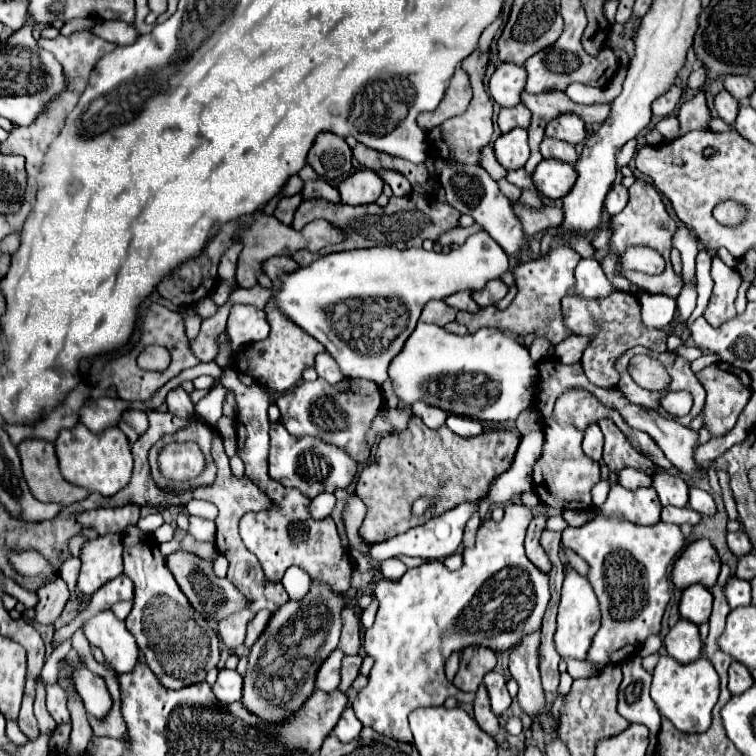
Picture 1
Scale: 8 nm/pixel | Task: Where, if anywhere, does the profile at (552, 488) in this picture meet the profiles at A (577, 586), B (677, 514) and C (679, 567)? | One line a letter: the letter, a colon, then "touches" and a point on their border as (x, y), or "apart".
A: apart
B: apart
C: apart

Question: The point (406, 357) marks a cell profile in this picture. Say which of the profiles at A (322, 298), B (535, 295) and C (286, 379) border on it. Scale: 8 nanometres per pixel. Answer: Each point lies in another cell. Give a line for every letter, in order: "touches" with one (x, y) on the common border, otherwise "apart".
A: touches (401, 349)
B: touches (497, 328)
C: apart

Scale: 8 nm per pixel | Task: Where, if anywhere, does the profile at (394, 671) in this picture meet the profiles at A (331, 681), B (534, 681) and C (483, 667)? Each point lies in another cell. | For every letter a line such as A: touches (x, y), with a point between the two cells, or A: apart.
A: apart
B: touches (523, 637)
C: touches (480, 645)

